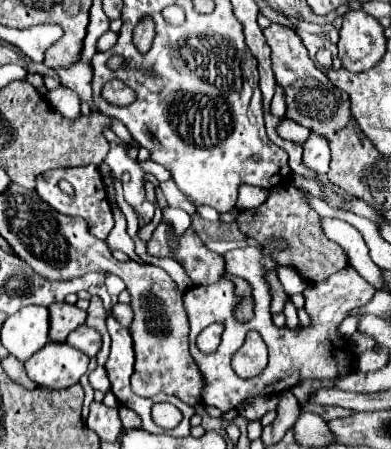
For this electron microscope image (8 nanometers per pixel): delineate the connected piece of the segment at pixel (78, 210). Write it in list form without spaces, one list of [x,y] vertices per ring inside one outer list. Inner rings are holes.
[[[85,165],[85,167],[71,167],[71,169],[51,169],[45,171],[43,175],[37,177],[37,187],[35,187],[37,195],[49,203],[55,211],[63,213],[63,215],[77,215],[83,217],[89,225],[91,235],[99,237],[99,239],[107,239],[109,231],[113,229],[113,213],[111,213],[111,205],[107,201],[107,193],[105,193],[105,185],[101,179],[101,173],[95,165]],[[59,181],[69,181],[73,187],[73,193],[63,193],[59,187]]]

